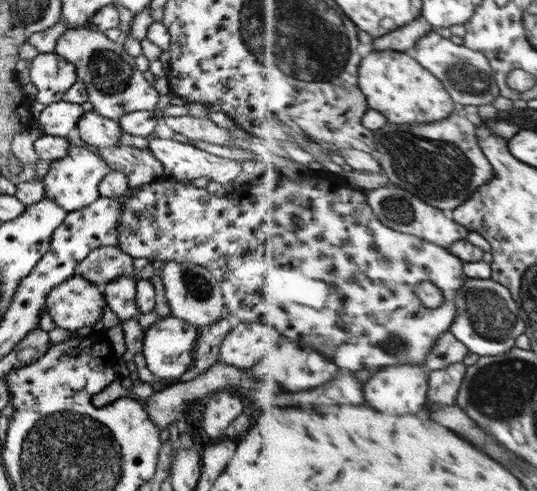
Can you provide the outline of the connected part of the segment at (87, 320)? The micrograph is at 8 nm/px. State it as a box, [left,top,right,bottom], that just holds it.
[45,274,105,332]

